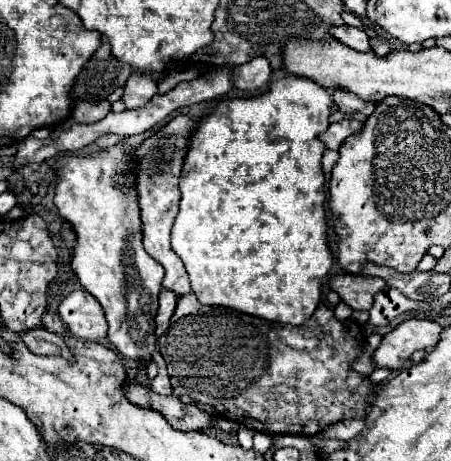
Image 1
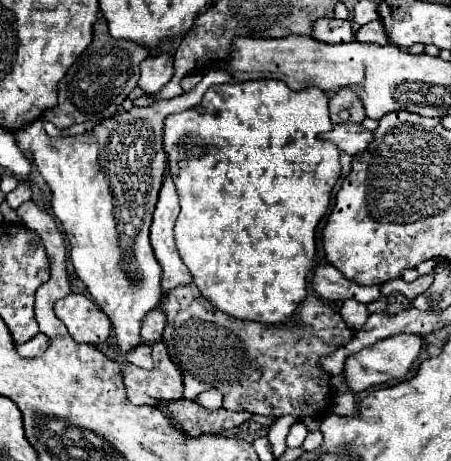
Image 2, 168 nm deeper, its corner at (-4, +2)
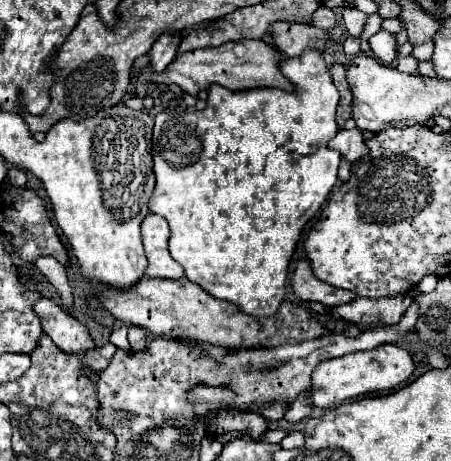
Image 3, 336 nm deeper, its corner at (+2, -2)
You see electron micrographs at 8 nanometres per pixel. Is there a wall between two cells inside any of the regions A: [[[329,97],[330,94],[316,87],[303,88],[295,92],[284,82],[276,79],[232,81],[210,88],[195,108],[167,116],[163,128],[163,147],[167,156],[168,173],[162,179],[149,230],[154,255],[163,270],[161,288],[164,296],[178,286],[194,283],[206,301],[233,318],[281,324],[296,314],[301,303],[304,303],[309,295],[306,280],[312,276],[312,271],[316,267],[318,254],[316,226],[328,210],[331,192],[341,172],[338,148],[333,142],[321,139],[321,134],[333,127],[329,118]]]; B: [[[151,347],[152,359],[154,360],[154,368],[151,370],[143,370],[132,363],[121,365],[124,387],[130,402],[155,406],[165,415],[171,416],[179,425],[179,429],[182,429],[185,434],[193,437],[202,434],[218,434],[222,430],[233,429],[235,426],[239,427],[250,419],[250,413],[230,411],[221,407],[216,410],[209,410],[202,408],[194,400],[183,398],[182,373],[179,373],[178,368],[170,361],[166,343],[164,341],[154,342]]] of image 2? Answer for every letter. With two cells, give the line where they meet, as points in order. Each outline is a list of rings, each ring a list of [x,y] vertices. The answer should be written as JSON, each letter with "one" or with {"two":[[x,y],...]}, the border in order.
{"A":{"two":[[168,172],[173,178],[180,209],[174,222],[174,245],[193,282]]},"B":{"two":[[182,398],[161,400],[154,405]]}}

